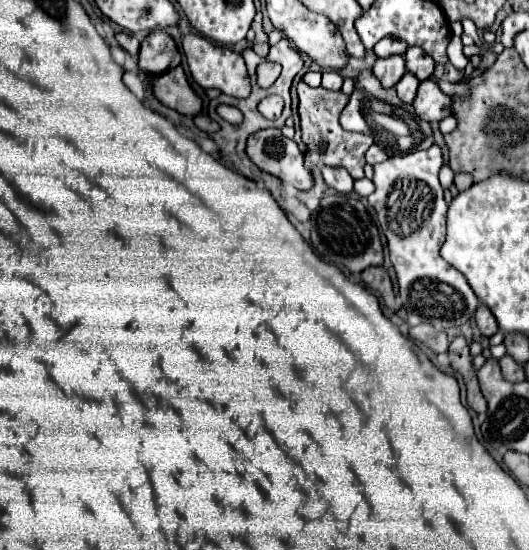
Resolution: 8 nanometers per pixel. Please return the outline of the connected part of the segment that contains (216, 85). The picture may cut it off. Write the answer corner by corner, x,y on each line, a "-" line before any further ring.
186,35
182,39
182,47
186,53
186,61
188,61
192,79
200,87
218,89
224,95
238,97
238,99
250,95
250,77
246,73
246,65
244,65
244,59
240,53
226,49
226,47
220,47
220,45
214,45
212,41
208,41
206,37
200,37
200,35

